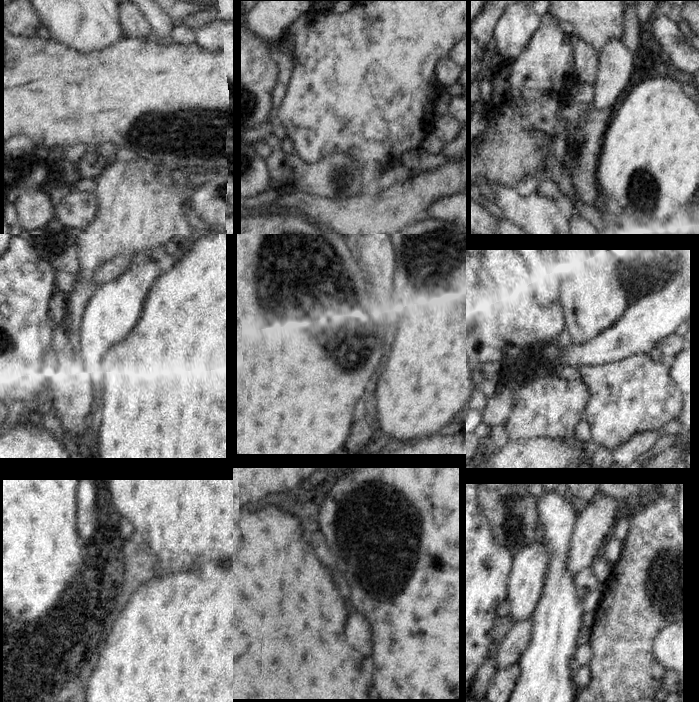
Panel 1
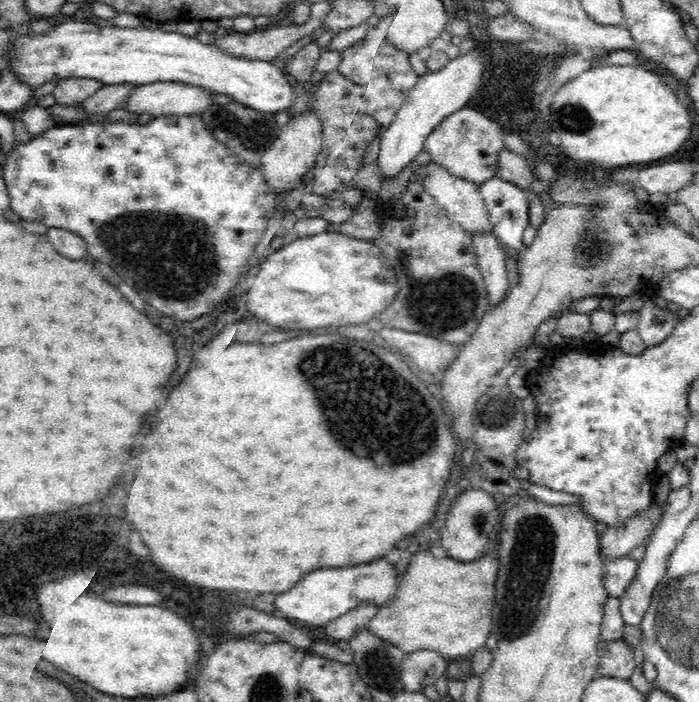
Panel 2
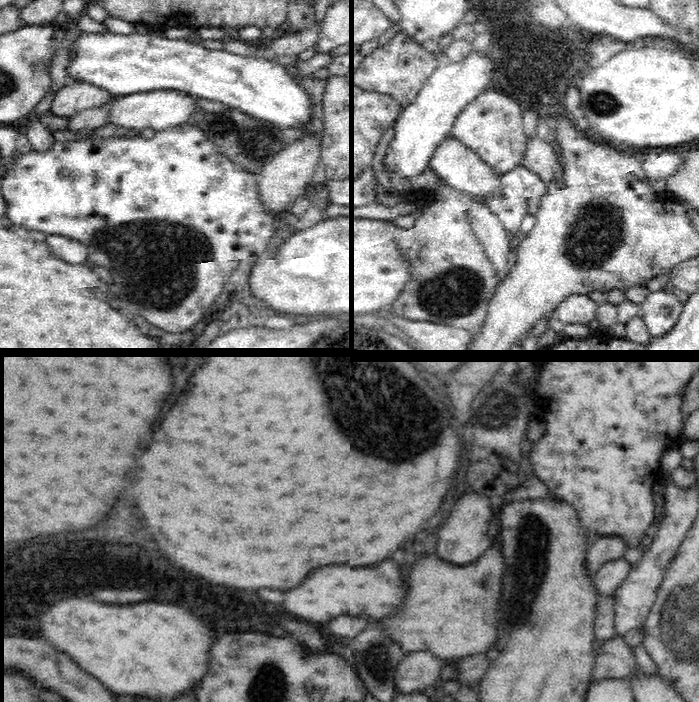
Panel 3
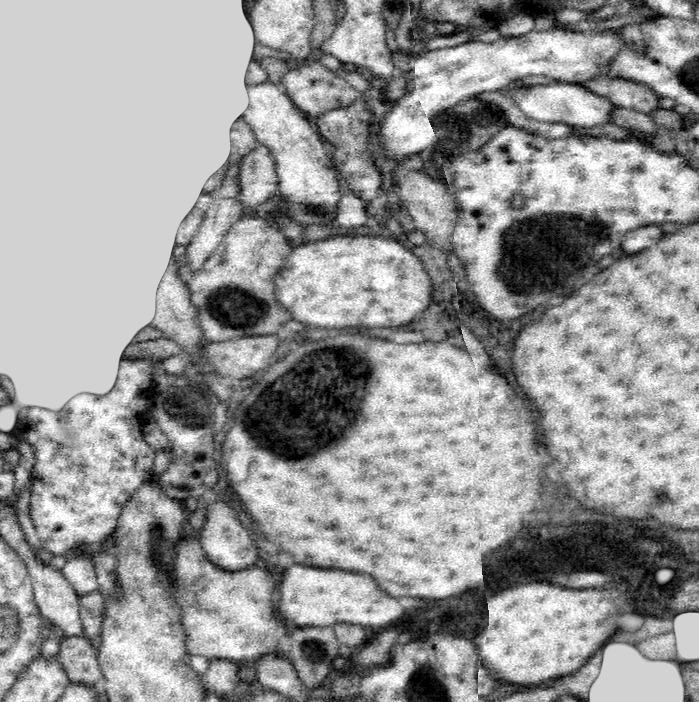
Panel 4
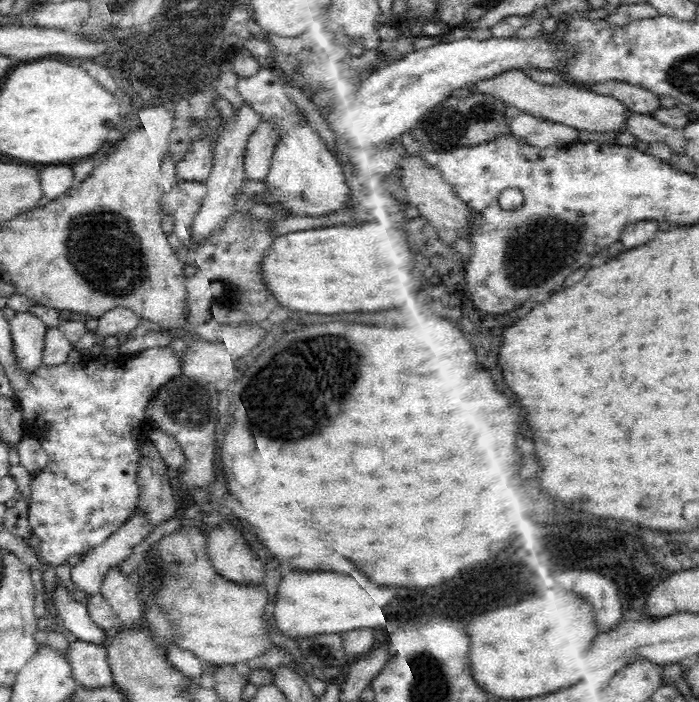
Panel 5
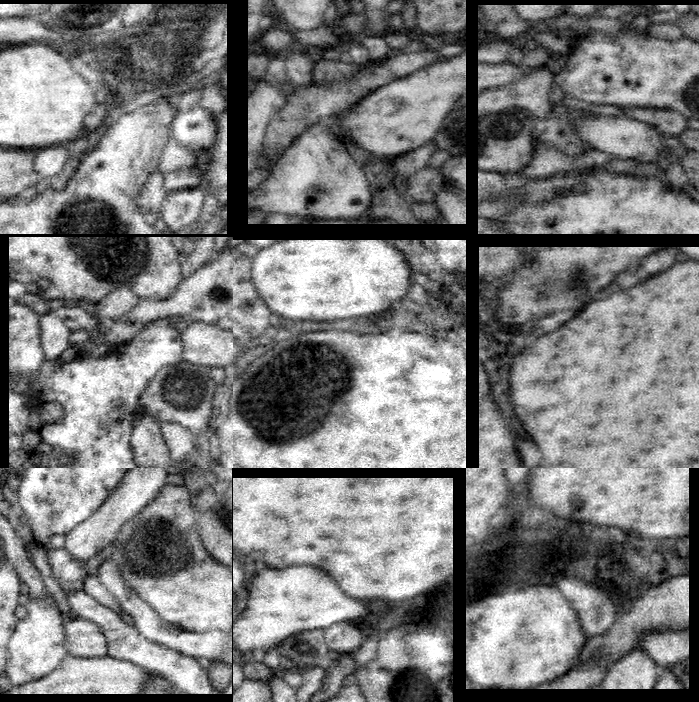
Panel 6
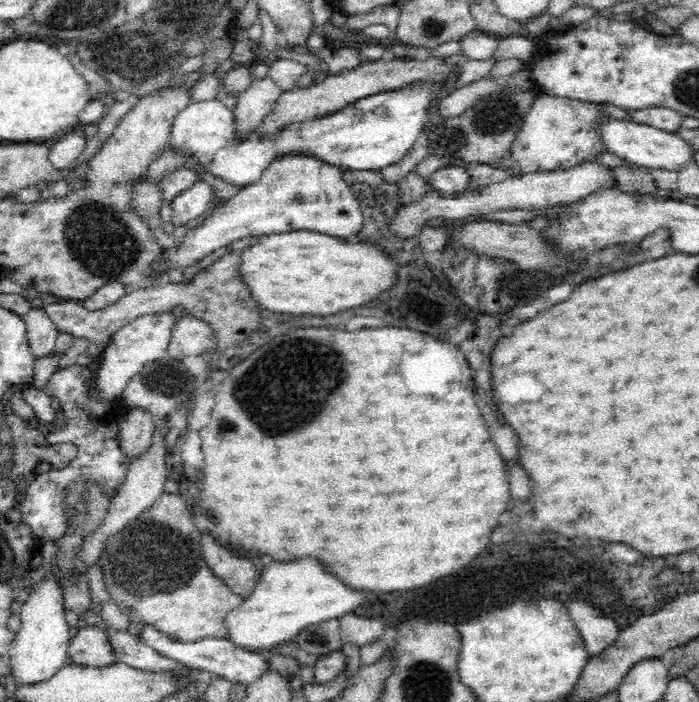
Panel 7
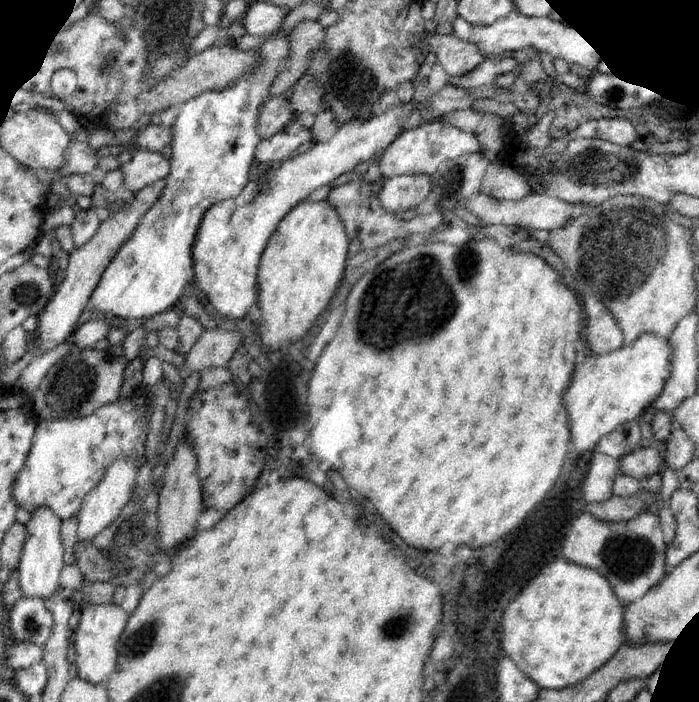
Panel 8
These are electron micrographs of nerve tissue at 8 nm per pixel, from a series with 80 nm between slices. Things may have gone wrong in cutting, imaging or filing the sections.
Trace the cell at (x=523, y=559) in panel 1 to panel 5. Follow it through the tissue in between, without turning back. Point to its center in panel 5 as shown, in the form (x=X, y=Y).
(x=583, y=110)

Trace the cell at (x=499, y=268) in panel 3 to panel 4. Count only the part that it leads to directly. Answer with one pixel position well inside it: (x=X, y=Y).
(x=226, y=210)

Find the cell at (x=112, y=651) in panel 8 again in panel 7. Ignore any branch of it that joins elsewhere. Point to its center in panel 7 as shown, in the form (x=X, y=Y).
(x=582, y=229)

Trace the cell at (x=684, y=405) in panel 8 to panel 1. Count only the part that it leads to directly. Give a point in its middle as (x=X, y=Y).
(x=33, y=209)

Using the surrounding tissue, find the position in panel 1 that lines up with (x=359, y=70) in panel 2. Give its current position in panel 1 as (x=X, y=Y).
(x=606, y=420)

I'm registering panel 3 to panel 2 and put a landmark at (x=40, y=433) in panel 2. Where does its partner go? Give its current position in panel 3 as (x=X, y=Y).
(x=27, y=453)

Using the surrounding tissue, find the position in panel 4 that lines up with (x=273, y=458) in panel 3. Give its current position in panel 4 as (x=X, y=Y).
(x=420, y=464)

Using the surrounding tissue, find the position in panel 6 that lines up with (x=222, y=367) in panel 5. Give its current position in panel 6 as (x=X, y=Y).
(x=223, y=354)

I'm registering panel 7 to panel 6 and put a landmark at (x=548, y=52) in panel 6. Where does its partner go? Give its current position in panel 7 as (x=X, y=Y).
(x=536, y=48)

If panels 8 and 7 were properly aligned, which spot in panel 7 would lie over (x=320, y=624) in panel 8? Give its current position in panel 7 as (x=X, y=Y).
(x=611, y=434)

